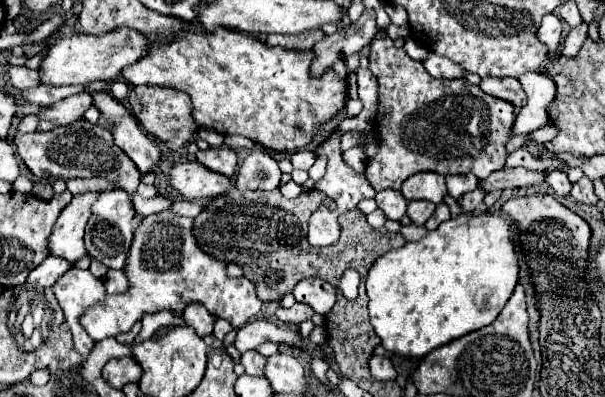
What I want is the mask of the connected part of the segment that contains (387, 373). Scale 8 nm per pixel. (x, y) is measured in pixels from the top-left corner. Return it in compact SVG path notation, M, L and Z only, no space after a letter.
M373 355L373 357L371 357L371 373L373 373L375 379L379 379L379 381L395 379L395 377L397 377L395 367L393 367L393 363L389 361L389 357L379 355Z

